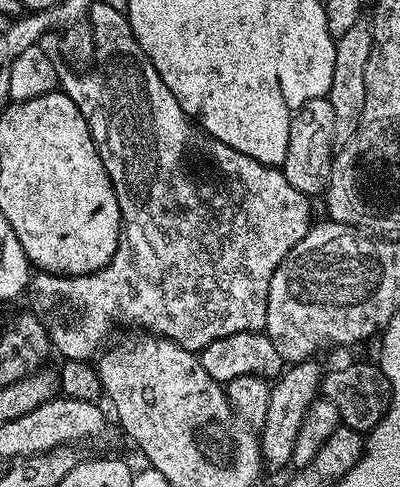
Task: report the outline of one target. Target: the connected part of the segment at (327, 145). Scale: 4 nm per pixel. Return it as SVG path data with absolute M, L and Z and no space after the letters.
M328 98L307 101L293 112L287 137L287 157L283 170L287 181L307 197L324 196L329 187L331 165L335 154L335 109L331 109Z

